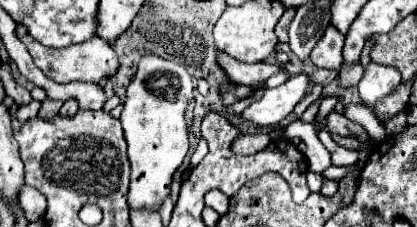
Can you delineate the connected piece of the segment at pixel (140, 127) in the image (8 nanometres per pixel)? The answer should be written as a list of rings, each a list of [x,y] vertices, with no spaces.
[[[147,55],[139,61],[139,69],[125,93],[125,109],[121,125],[129,145],[131,187],[127,195],[129,209],[159,211],[163,199],[171,193],[171,181],[189,153],[189,129],[185,111],[193,101],[191,75],[179,63]]]

